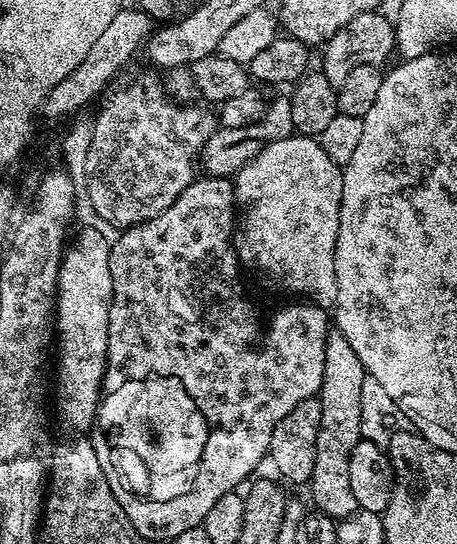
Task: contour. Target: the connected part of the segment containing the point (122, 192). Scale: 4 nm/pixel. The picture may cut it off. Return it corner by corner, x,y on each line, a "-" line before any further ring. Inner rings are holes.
138,74
123,86
117,86
101,99
102,107
92,120
91,146
84,160
83,175
86,194
95,212
117,228
125,228
152,220
152,216
164,212
194,182
204,144
208,144
208,136
219,129
219,124
215,111
205,105
177,106
154,74

